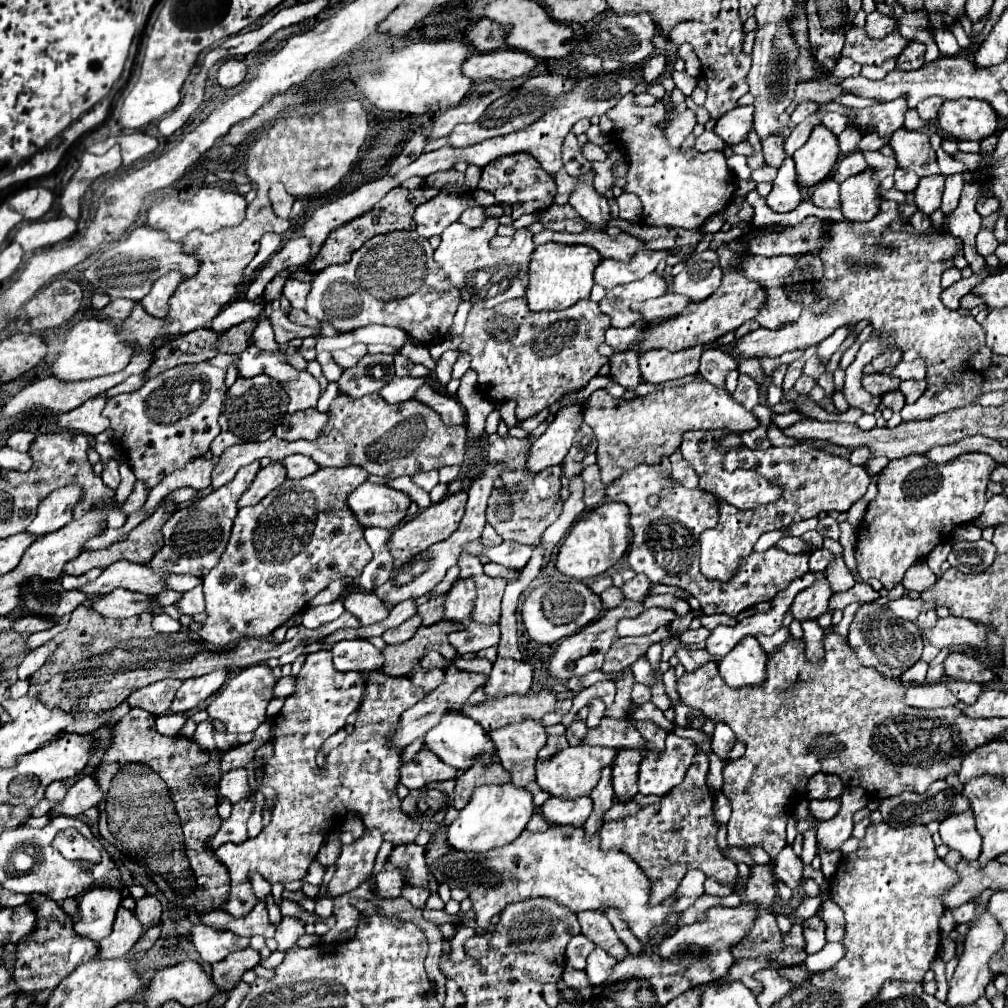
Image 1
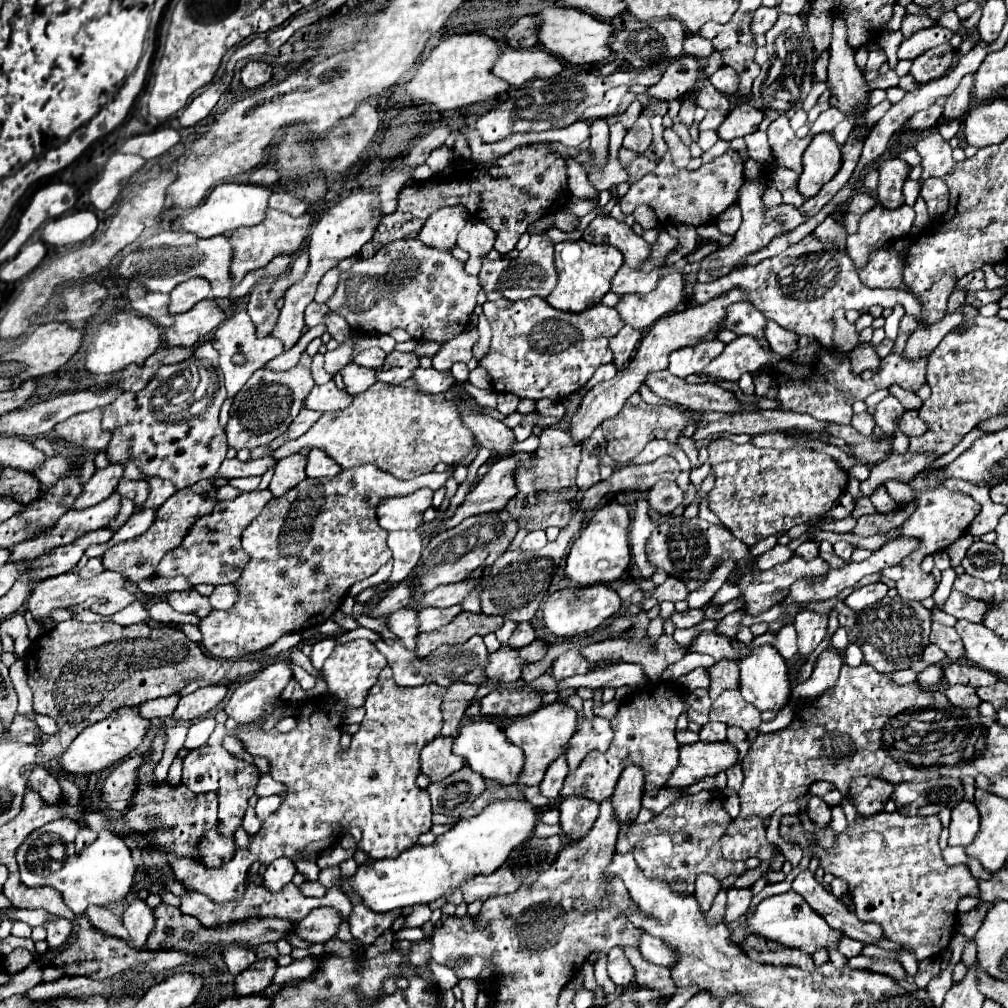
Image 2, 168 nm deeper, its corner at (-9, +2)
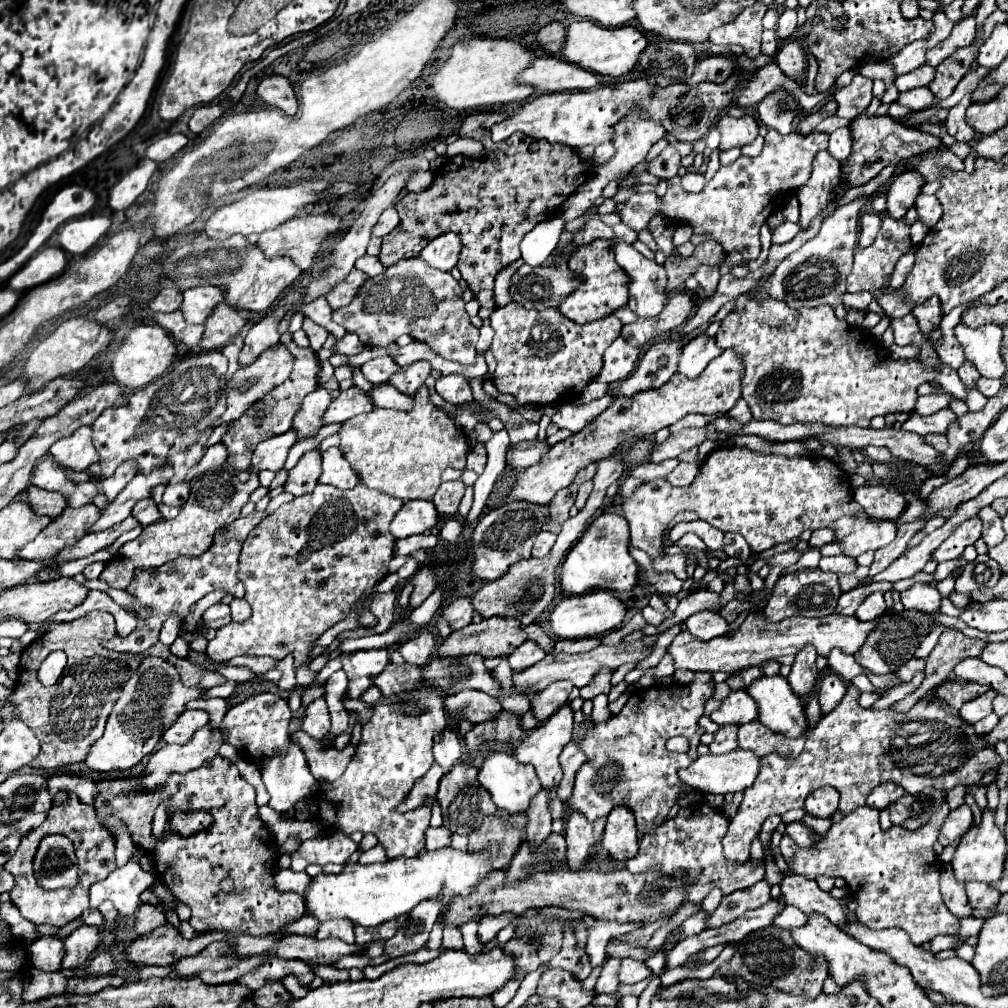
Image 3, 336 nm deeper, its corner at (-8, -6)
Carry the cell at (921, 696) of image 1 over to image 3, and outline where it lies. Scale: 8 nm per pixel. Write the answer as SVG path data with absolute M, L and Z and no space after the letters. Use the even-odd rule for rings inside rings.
M990 688L986 694L982 694L982 696L978 696L976 700L970 700L968 704L964 704L964 706L960 708L960 716L962 716L966 722L970 722L970 724L974 724L974 722L986 718L986 716L992 712L992 700L994 700L996 696L998 696L998 692Z

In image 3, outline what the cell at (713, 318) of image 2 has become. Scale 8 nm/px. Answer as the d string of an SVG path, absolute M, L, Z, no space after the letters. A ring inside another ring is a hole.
M680 340L656 342L640 360L636 372L610 394L618 398L618 396L632 396L644 388L660 388L660 384L666 384L668 378L676 372L680 352L682 352Z

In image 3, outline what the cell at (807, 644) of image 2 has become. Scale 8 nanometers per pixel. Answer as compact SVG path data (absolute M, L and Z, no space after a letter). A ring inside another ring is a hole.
M808 646L796 656L796 662L792 664L792 672L788 676L788 684L796 696L808 698L816 688L818 674L820 672L816 668L816 650Z

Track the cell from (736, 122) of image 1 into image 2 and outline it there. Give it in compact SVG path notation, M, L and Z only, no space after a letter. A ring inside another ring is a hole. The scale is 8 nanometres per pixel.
M743 102L743 104L737 104L725 118L725 122L717 128L717 134L721 140L735 140L735 138L745 138L753 132L759 130L759 124L761 120L765 118L763 110Z

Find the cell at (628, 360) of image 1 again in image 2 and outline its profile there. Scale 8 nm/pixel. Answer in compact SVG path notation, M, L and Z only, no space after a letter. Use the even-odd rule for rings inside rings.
M667 370L651 372L645 378L645 386L657 396L691 410L701 408L703 412L741 412L741 402L733 392L723 390L717 384L691 386L685 380L669 374Z

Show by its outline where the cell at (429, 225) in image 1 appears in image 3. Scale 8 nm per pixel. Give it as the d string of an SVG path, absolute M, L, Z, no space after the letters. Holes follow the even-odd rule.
M448 232L436 240L430 240L428 246L420 252L420 258L436 270L452 270L458 262L460 250L460 238L456 238L454 232Z

